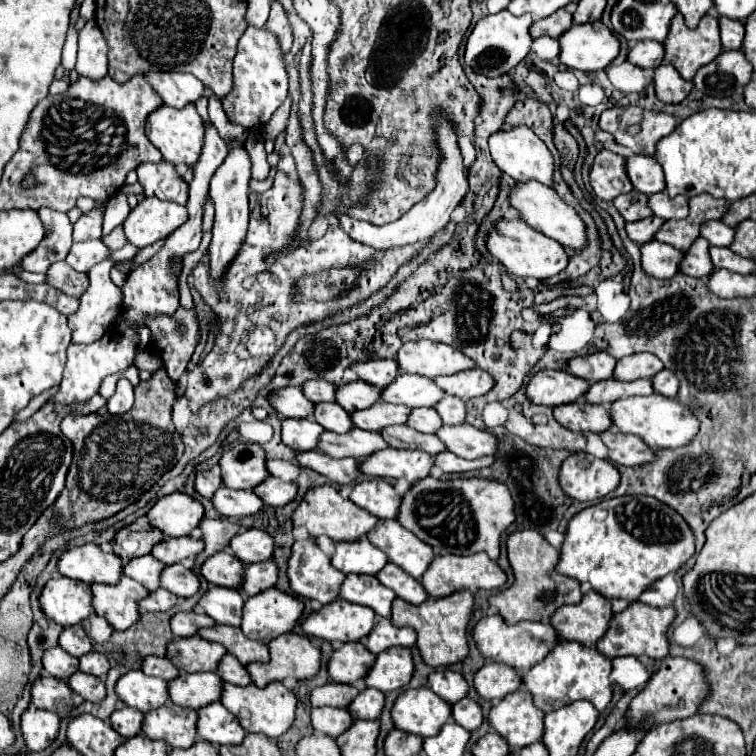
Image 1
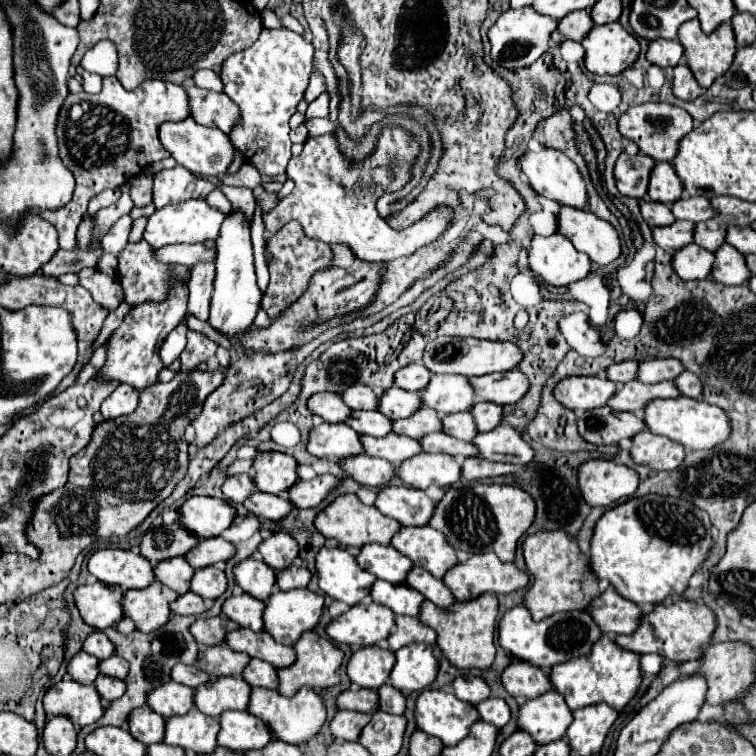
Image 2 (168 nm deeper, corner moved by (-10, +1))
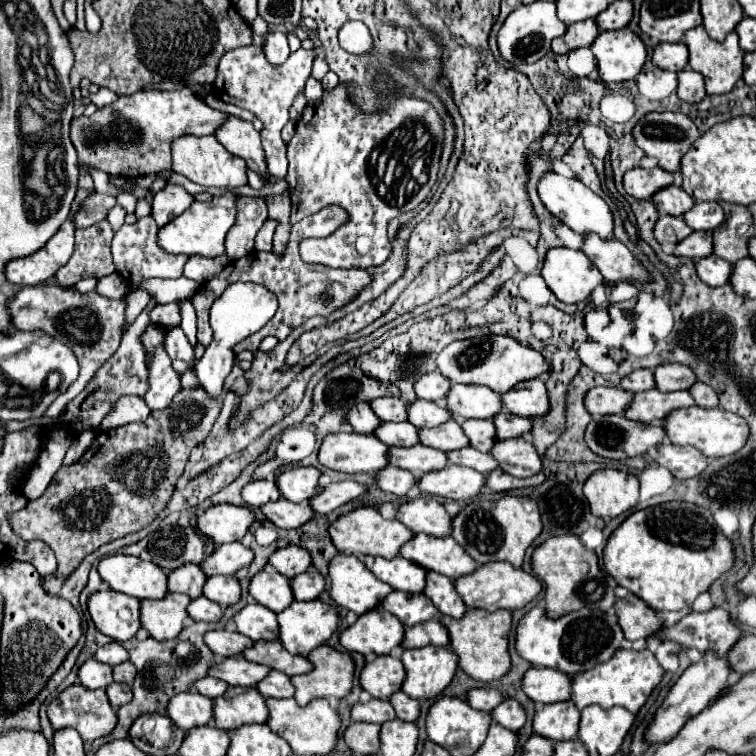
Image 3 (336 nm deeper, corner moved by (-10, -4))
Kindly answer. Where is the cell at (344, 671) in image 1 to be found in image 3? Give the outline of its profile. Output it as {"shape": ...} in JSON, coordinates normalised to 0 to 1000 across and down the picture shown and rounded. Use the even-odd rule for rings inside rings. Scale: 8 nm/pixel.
{"shape":[[[497,868],[479,884],[476,907],[495,923],[513,923],[529,913],[534,892],[534,881],[526,870]]]}

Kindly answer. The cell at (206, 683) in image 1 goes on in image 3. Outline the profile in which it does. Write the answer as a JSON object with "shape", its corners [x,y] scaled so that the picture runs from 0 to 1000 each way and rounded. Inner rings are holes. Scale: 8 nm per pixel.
{"shape":[[[323,910],[310,921],[283,923],[283,960],[310,966],[320,958],[347,958],[354,952],[349,921],[339,910]]]}

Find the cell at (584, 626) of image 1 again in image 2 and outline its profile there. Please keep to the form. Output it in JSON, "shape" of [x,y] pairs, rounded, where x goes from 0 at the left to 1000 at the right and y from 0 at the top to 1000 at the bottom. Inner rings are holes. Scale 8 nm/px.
{"shape":[[[810,774],[788,795],[783,795],[778,808],[799,837],[836,840],[849,819],[849,806],[825,792]]]}

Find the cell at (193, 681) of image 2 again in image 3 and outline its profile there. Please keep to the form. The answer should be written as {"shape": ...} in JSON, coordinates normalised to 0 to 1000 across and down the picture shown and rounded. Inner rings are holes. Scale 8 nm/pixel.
{"shape":[[[265,897],[257,902],[257,913],[262,913],[265,918],[275,921],[275,923],[286,923],[286,921],[294,921],[299,915],[302,905],[296,905],[294,899],[286,899],[286,897]]]}

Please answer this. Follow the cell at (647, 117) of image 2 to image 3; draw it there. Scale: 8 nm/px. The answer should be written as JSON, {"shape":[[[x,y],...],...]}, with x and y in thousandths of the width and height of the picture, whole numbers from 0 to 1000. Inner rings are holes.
{"shape":[[[857,148],[849,161],[844,161],[836,172],[841,193],[849,196],[857,206],[870,212],[870,220],[884,228],[899,225],[899,209],[910,201],[915,188],[923,183],[923,169],[915,159],[899,148]]]}

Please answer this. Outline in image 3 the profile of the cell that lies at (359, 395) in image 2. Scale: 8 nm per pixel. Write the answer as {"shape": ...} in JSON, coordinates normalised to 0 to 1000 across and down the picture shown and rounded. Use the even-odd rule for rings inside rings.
{"shape":[[[497,526],[497,529],[489,529],[487,534],[503,556],[516,556],[516,558],[537,556],[537,532],[526,526]]]}

